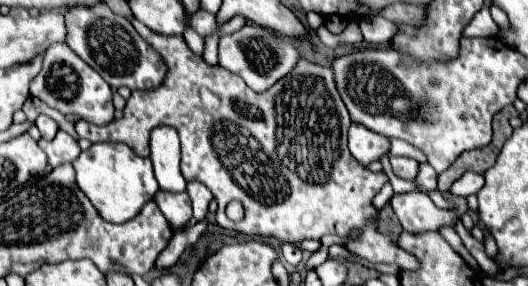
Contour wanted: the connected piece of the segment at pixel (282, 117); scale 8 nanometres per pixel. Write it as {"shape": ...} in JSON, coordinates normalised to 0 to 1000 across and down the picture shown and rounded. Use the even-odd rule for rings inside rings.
{"shape":[[[246,56],[250,91],[311,196],[322,252],[303,308],[288,322],[250,322],[235,413],[216,420],[201,441],[178,441],[167,427],[144,427],[144,462],[152,483],[170,497],[235,497],[261,545],[284,538],[284,462],[288,420],[303,420],[303,441],[326,441],[341,469],[345,510],[345,566],[341,594],[352,629],[379,629],[398,657],[413,706],[409,769],[428,804],[462,811],[473,825],[523,825],[530,839],[549,839],[553,853],[572,846],[580,832],[606,839],[617,818],[655,825],[667,797],[686,797],[686,825],[674,846],[659,853],[659,874],[678,888],[682,902],[705,923],[754,923],[761,944],[780,944],[788,923],[788,895],[758,874],[754,853],[742,846],[739,825],[716,818],[712,790],[697,790],[697,762],[712,748],[705,720],[705,692],[720,671],[720,657],[735,636],[727,601],[701,601],[682,580],[659,524],[655,469],[659,427],[644,420],[644,392],[655,392],[644,329],[636,322],[629,245],[587,210],[568,210],[557,252],[523,287],[496,329],[477,322],[455,266],[386,217],[383,196],[367,189],[345,126],[303,126],[284,98],[273,98],[254,56]],[[451,699],[462,720],[462,762],[455,776],[439,776],[428,755],[428,720]]]}

